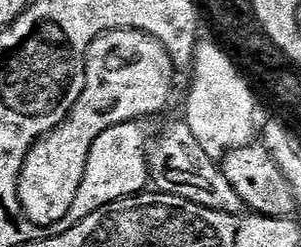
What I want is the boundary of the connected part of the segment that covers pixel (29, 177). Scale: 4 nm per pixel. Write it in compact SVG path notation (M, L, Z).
M106 31L91 42L86 60L85 89L77 105L73 105L73 109L59 126L34 143L19 174L19 200L23 212L27 214L27 220L40 229L51 227L54 223L62 224L66 220L69 209L75 207L77 193L85 177L85 165L89 161L89 153L109 128L122 123L146 120L146 115L155 115L158 111L165 110L175 95L177 69L165 45L161 45L157 37L144 31Z

